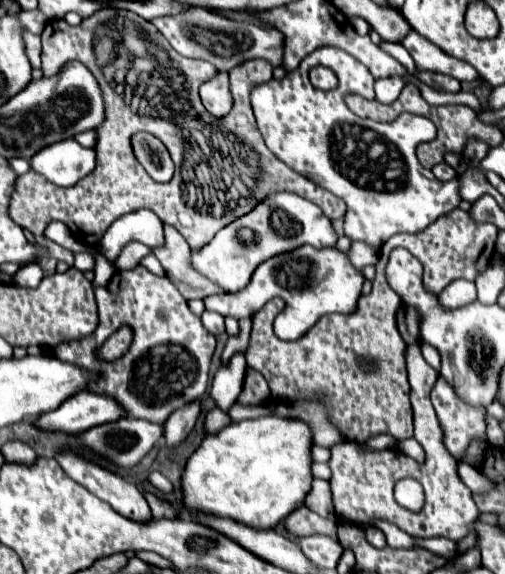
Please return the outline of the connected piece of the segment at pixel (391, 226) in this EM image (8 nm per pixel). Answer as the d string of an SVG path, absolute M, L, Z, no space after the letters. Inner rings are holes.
M326 46L314 50L310 56L306 56L300 66L292 72L288 72L282 80L270 80L264 84L256 84L250 90L250 104L258 122L258 128L266 140L266 146L292 170L306 176L314 184L326 188L328 192L342 198L348 206L348 212L344 216L344 232L350 240L362 240L376 248L380 248L390 236L400 232L422 232L428 224L432 224L436 218L452 212L460 204L458 194L458 178L450 182L432 180L428 176L430 170L426 170L418 158L416 158L416 146L420 142L433 140L433 131L437 131L435 125L424 116L412 116L402 114L394 122L374 122L374 120L362 120L354 112L350 112L344 104L344 94L348 92L374 92L372 90L374 76L362 62L346 54L344 50ZM314 66L328 66L336 78L338 86L334 90L318 90L308 80L308 68Z

